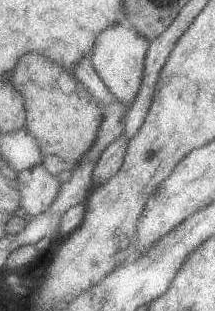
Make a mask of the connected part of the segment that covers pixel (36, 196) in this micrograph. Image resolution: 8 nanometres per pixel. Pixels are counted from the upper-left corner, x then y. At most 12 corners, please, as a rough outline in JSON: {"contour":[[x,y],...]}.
{"contour":[[43,164],[19,173],[22,207],[46,213],[63,184]]}

